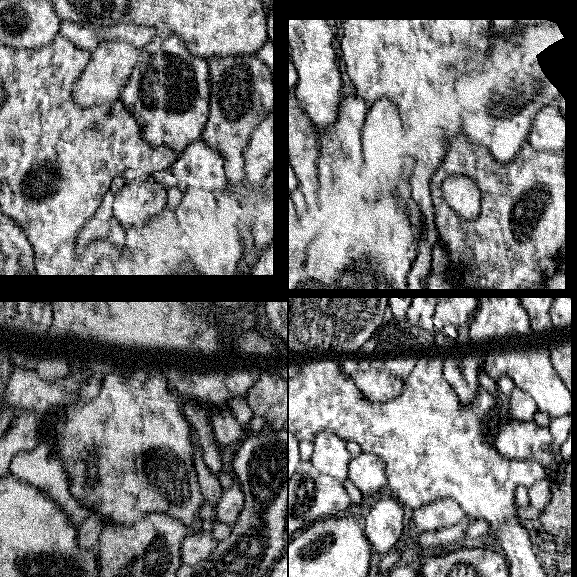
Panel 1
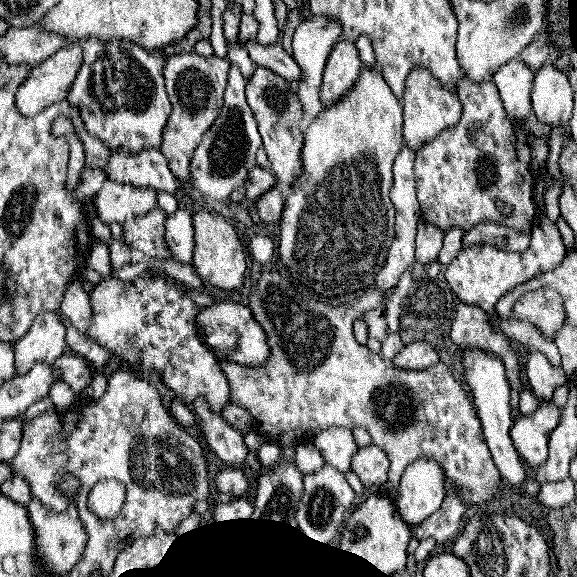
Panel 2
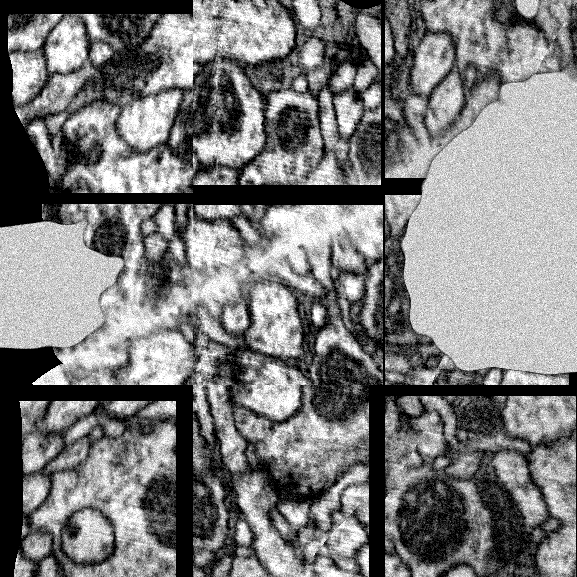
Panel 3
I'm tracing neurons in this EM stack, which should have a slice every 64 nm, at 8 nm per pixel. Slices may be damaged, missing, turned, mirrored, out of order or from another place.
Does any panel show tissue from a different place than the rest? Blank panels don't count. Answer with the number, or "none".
none

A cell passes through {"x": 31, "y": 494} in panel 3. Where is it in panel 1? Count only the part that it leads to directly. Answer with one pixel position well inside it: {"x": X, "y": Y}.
{"x": 26, "y": 391}

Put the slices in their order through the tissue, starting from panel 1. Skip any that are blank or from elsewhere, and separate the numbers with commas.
1, 2, 3

